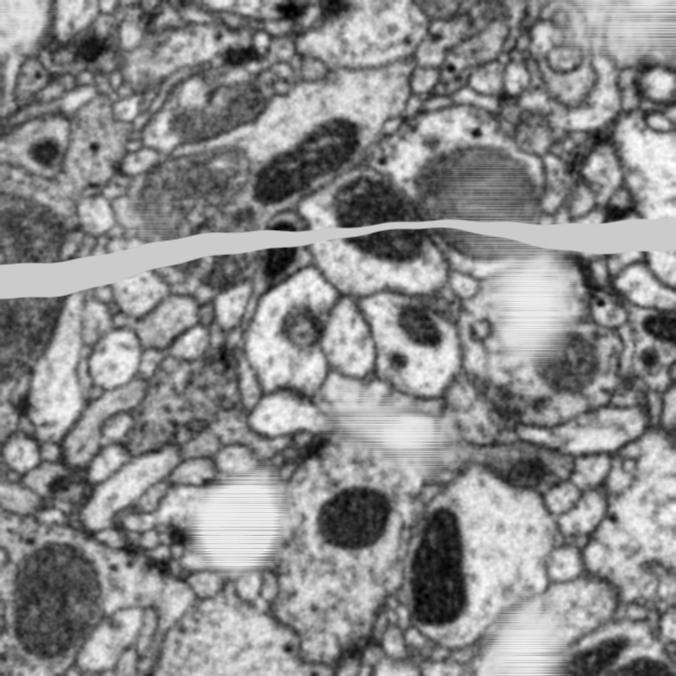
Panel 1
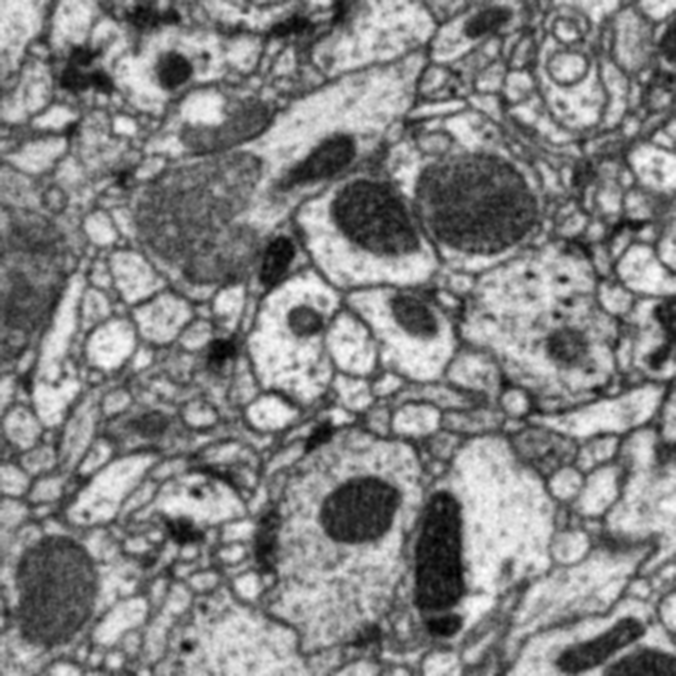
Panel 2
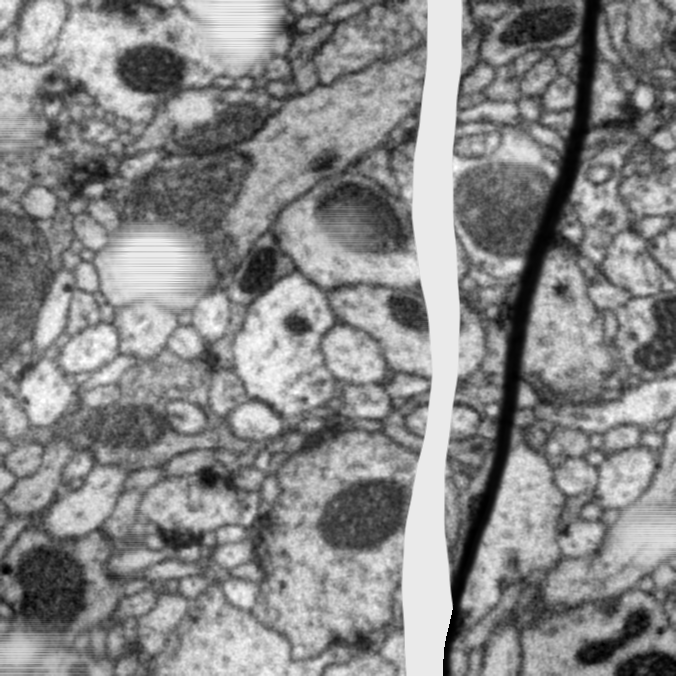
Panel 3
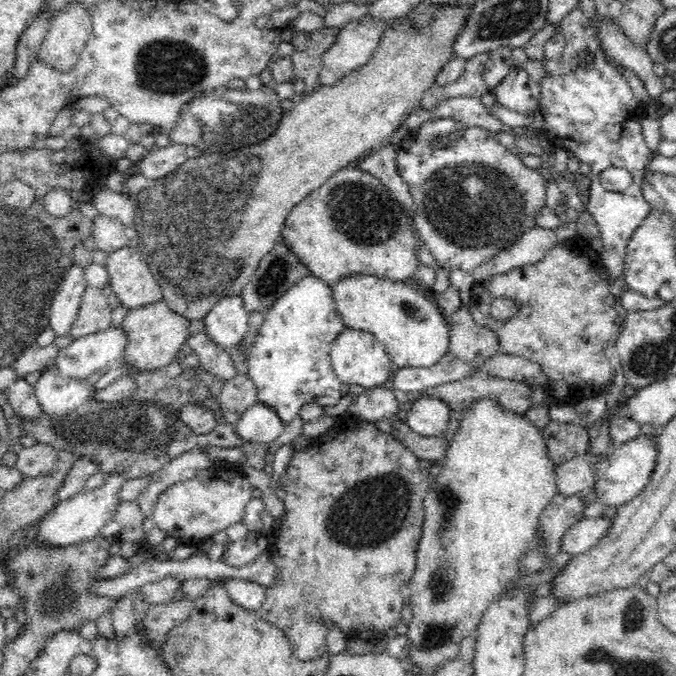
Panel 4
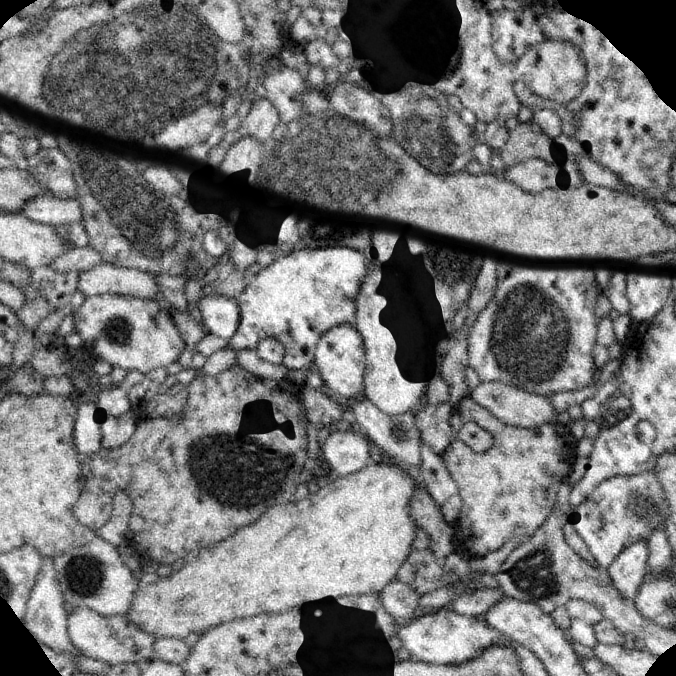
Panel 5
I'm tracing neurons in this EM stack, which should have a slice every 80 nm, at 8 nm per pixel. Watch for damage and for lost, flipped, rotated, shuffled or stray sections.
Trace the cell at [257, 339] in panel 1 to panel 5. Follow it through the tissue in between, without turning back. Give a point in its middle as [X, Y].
[296, 301]

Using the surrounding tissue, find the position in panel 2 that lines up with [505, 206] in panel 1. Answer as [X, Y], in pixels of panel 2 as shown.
[505, 213]

